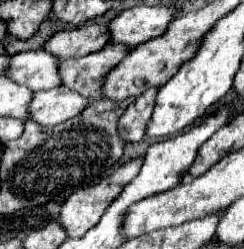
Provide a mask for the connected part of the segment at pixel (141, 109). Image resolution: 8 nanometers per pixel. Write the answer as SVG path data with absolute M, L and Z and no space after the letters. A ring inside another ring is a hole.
M155 87L147 89L123 113L121 123L119 123L119 133L123 133L123 139L125 141L141 141L143 139L143 135L147 131L147 123L151 119L153 107L155 107L157 91L159 89L155 89Z

